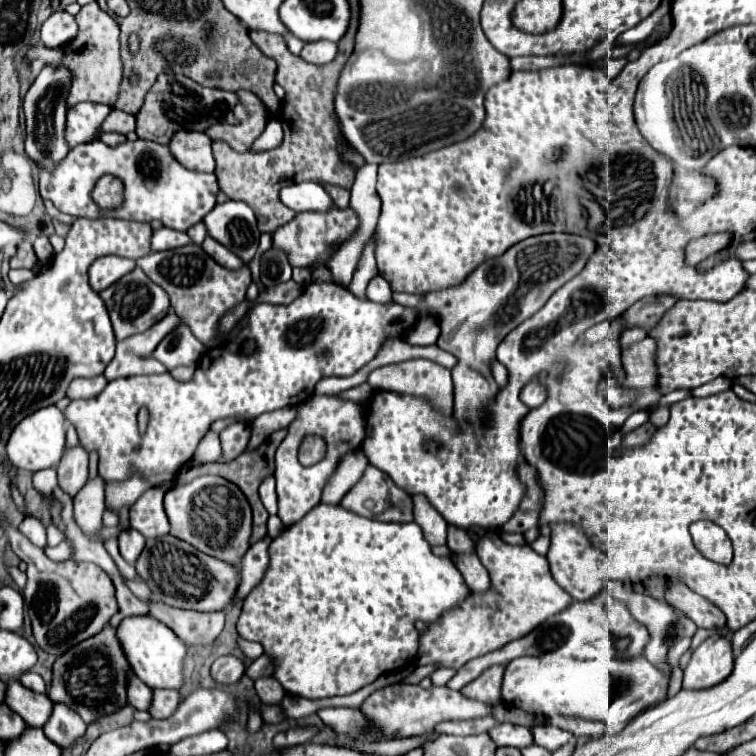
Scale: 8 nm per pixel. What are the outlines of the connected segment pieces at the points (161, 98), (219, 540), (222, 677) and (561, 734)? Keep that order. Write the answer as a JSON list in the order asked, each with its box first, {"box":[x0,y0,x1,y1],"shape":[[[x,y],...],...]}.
[{"box":[136,72,238,144],"shape":[[[162,72],[156,78],[150,92],[146,94],[140,112],[136,114],[136,134],[142,140],[166,144],[166,142],[170,142],[170,136],[178,130],[204,132],[210,124],[236,122],[236,118],[232,114],[236,104],[238,104],[238,94],[234,94],[234,92],[204,88],[182,74]]]},{"box":[164,476,252,566],"shape":[[[200,476],[190,484],[176,486],[164,496],[164,510],[170,520],[170,534],[192,544],[200,552],[238,566],[250,548],[252,512],[238,486],[220,476]]]},{"box":[212,656,244,686],"shape":[[[222,656],[212,664],[212,678],[222,686],[230,686],[242,678],[244,670],[244,660],[234,656]]]},{"box":[532,726,572,752],"shape":[[[534,726],[532,736],[534,736],[534,744],[538,744],[550,752],[554,752],[556,748],[560,748],[562,744],[572,740],[570,732],[560,730],[556,726]]]}]

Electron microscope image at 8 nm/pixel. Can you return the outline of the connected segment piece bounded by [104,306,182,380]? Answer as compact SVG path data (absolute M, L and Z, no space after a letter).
M172 306L167 313L162 320L158 320L146 332L140 332L140 334L134 334L134 336L128 336L116 342L116 356L110 360L110 364L104 370L106 380L114 380L120 376L166 372L164 364L160 364L152 354L156 346L182 322L182 318L174 314Z

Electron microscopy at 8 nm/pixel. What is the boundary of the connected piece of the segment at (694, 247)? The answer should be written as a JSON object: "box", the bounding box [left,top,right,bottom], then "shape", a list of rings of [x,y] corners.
{"box":[686,232,732,264],"shape":[[[719,232],[692,240],[686,246],[686,260],[688,260],[688,264],[698,264],[709,256],[716,254],[718,250],[726,248],[730,244],[731,239],[732,235],[730,233]]]}

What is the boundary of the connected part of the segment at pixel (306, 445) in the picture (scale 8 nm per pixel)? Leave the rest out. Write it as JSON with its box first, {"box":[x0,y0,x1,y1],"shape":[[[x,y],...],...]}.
{"box":[298,436,326,466],"shape":[[[306,436],[299,448],[298,459],[303,466],[316,464],[326,452],[326,444],[318,436]]]}

